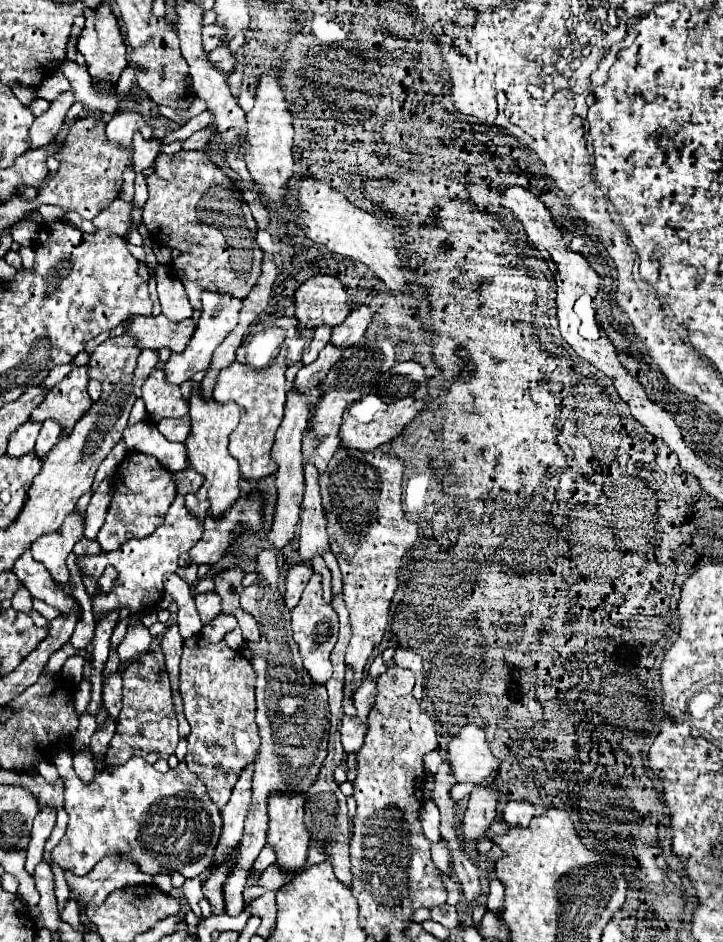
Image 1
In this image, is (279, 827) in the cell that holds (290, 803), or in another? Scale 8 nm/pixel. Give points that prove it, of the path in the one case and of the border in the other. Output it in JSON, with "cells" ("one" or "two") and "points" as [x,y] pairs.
{"cells":"one","points":[[289,817]]}

